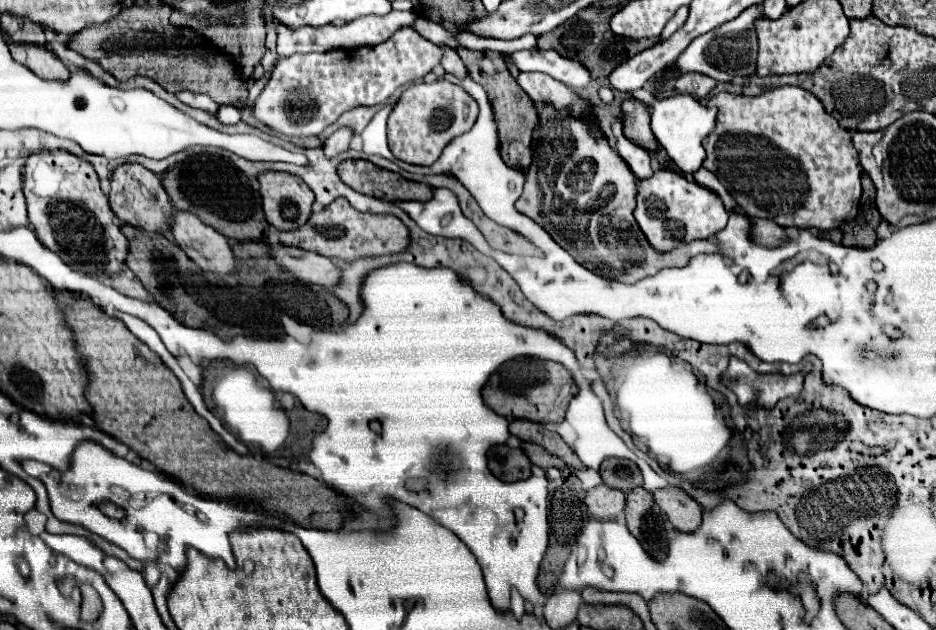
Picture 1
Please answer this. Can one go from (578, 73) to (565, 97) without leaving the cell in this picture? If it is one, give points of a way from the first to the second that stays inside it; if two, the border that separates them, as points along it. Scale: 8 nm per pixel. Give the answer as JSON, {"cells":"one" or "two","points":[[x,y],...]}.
{"cells":"two","points":[[520,72],[548,74],[548,76],[563,82],[572,89]]}

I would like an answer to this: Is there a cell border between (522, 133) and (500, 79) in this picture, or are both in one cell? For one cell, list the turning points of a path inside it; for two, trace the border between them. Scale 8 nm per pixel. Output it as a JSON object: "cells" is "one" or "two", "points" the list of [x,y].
{"cells":"one","points":[[509,106]]}

